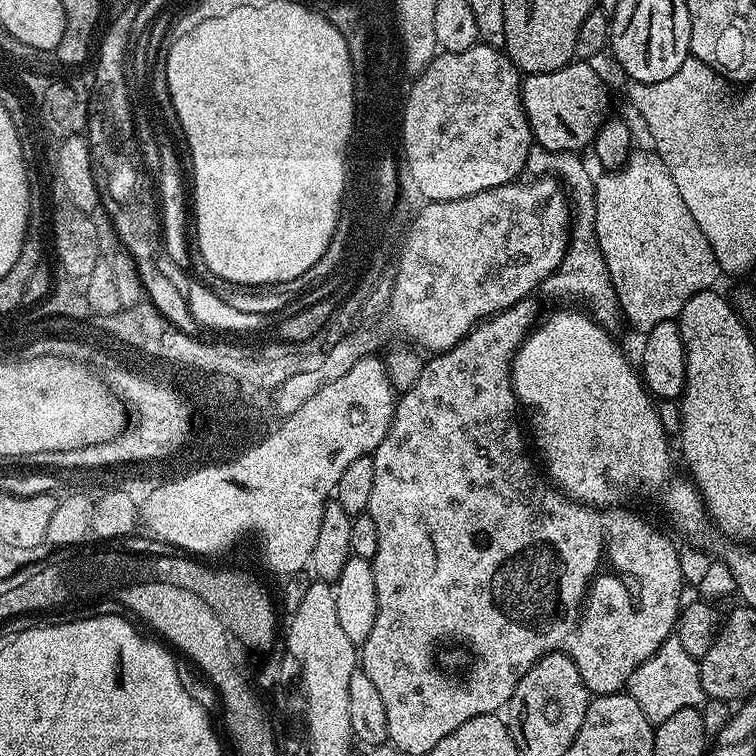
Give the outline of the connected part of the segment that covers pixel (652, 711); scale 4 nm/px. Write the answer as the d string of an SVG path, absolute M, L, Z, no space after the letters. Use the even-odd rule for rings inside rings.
M675 634L669 636L662 646L642 666L630 674L626 685L627 695L642 706L642 714L655 726L666 722L666 718L671 718L673 714L678 714L678 710L687 708L700 708L706 697L702 690L702 678L700 677L700 661L695 656L686 654L685 647Z

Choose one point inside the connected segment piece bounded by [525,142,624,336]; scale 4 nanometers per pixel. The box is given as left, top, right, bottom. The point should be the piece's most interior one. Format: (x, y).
(582, 273)

